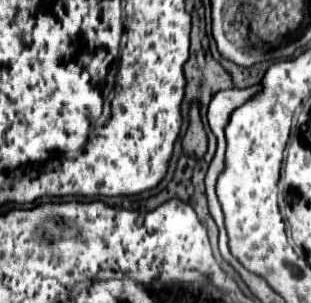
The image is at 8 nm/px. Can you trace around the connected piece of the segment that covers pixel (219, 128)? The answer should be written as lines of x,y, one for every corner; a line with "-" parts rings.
254,85
254,87
248,87
248,89
224,89
224,91
218,91
212,101
210,101
210,107
208,107
208,125
212,129
212,133
216,135
218,139
218,149
216,149
216,155
214,157
222,157
224,159
224,149
226,149
226,141
224,141
224,127
230,119
230,113
244,105
256,91
260,89
260,85

